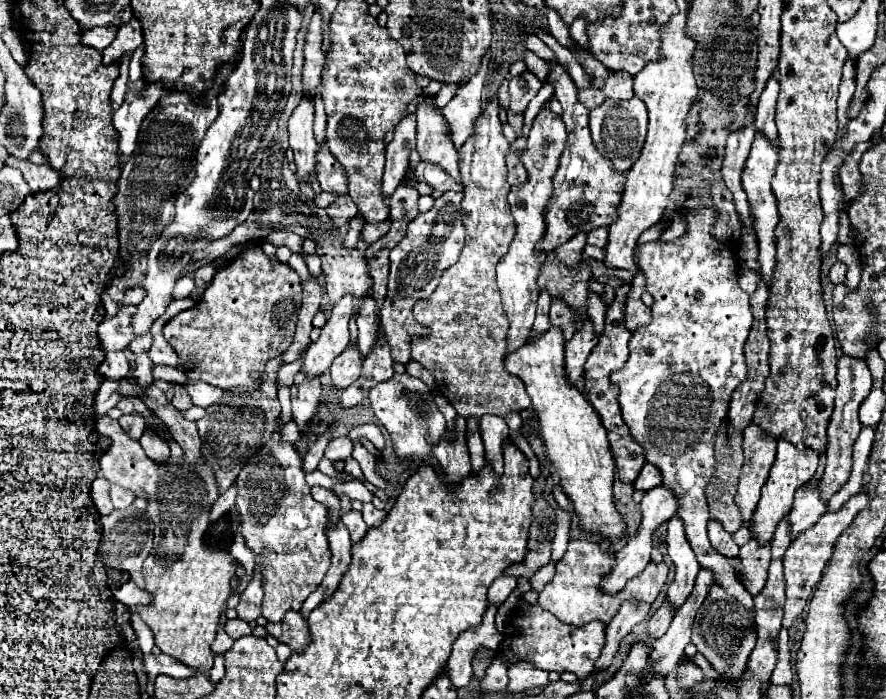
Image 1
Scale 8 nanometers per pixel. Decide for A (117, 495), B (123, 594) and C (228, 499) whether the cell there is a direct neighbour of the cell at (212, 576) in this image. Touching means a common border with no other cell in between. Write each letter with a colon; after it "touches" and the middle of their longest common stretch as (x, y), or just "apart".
A: touches (120, 487)
B: touches (150, 602)
C: touches (212, 506)

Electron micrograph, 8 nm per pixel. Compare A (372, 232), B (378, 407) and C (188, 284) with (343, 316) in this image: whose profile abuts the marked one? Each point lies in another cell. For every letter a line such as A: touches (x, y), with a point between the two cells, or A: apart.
A: apart
B: apart
C: apart

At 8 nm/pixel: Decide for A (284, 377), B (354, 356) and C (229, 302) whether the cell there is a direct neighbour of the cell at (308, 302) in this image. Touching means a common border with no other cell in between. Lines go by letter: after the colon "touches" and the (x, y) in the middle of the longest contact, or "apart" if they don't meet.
A: touches (296, 358)
B: apart
C: touches (297, 319)

